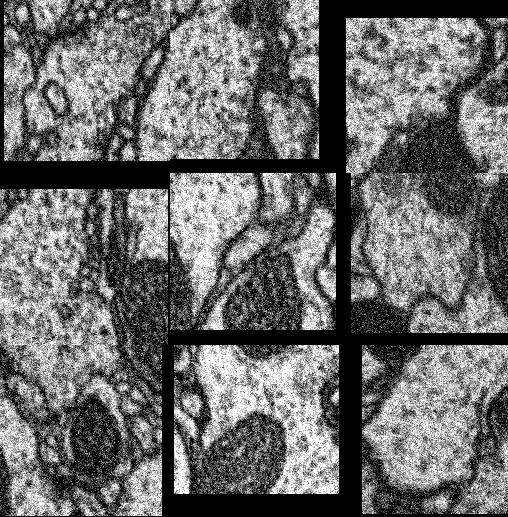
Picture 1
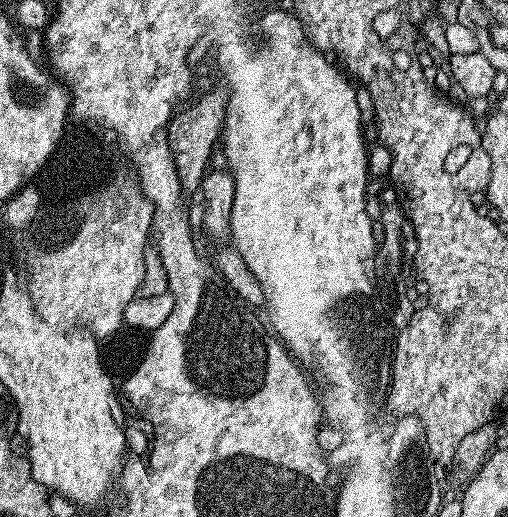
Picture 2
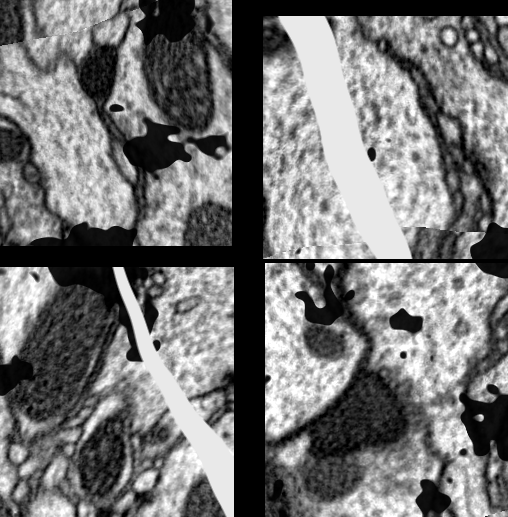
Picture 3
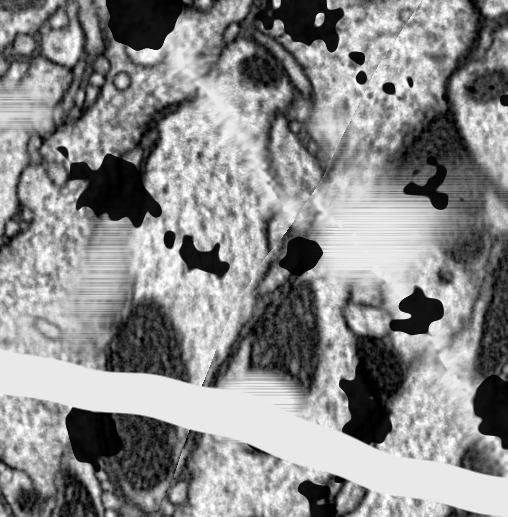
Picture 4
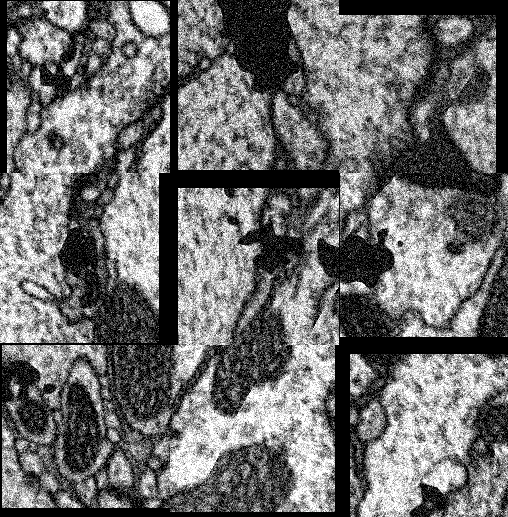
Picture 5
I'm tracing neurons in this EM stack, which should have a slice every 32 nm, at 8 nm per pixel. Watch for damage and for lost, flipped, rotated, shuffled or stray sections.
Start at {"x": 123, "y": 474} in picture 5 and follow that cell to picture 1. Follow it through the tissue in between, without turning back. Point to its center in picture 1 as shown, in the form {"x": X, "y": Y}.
{"x": 142, "y": 427}

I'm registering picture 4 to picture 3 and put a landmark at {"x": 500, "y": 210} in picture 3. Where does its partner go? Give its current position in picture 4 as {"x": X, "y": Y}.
{"x": 81, "y": 245}

